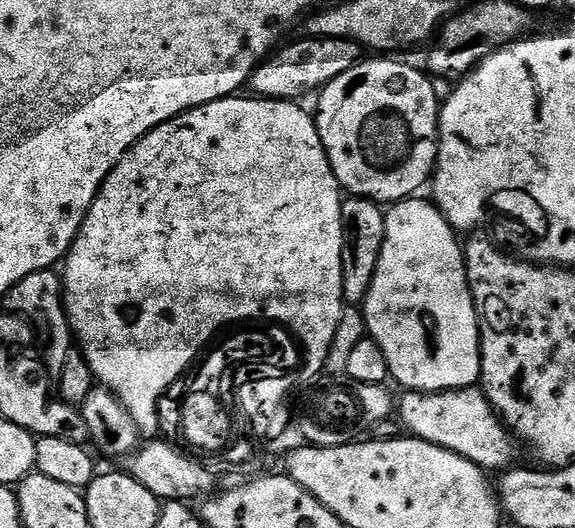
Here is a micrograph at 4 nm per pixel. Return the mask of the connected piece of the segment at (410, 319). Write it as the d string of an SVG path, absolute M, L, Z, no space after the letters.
M409 198L406 200L399 201L387 209L384 218L384 241L382 242L382 254L378 258L378 270L374 274L374 282L370 282L370 290L368 291L368 296L364 299L362 305L362 311L364 311L364 320L368 323L367 335L378 342L378 346L382 346L382 354L386 354L386 362L388 363L388 371L390 373L391 379L397 380L401 384L401 389L411 390L413 392L453 392L455 388L471 388L473 385L480 380L480 317L476 314L476 303L472 297L472 291L468 285L468 271L464 265L464 248L462 247L461 237L458 235L455 228L450 226L450 222L445 216L440 213L439 208L436 207L435 203L431 199L425 198L425 200L420 200L421 198Z

